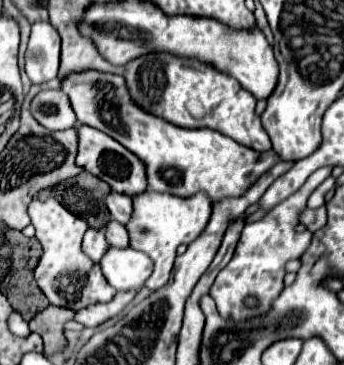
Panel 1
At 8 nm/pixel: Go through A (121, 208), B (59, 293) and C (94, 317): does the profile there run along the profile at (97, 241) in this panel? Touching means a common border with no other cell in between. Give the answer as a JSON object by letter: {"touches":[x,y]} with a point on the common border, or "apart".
{"A":"apart","B":{"touches":[84,252]},"C":"apart"}

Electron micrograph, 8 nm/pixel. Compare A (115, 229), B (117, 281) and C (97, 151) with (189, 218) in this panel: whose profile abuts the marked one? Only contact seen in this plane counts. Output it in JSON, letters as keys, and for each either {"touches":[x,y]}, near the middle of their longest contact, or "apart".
{"A":{"touches":[128,235]},"B":{"touches":[149,258]},"C":{"touches":[140,193]}}

